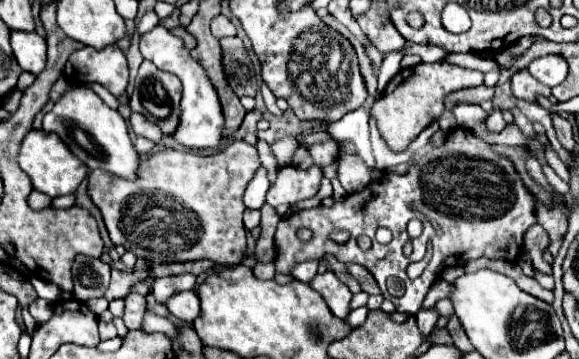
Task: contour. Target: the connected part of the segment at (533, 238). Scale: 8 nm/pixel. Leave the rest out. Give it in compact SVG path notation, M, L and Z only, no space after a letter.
M539 224L531 226L524 235L524 249L528 253L535 270L552 275L552 267L545 263L543 253L548 248L550 239L548 233Z

